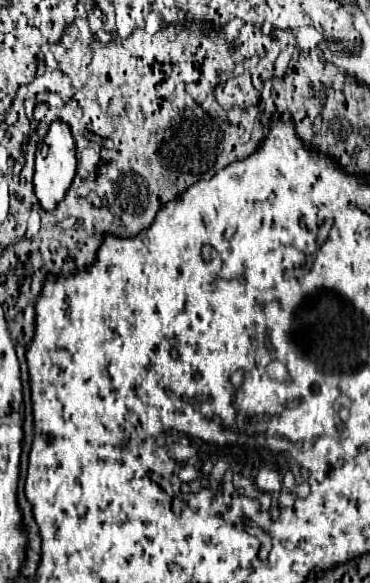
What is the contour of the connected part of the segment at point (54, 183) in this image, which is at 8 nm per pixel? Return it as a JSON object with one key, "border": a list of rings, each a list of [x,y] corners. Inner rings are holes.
{"border":[[[53,122],[43,144],[47,146],[47,156],[43,158],[41,156],[41,150],[37,152],[37,158],[35,158],[35,178],[33,178],[33,184],[35,184],[35,196],[41,204],[43,210],[51,212],[55,210],[55,206],[63,200],[65,192],[69,190],[73,178],[75,178],[75,172],[77,172],[77,160],[75,160],[75,142],[73,142],[73,136],[71,136],[71,130],[67,124],[63,122]]]}

